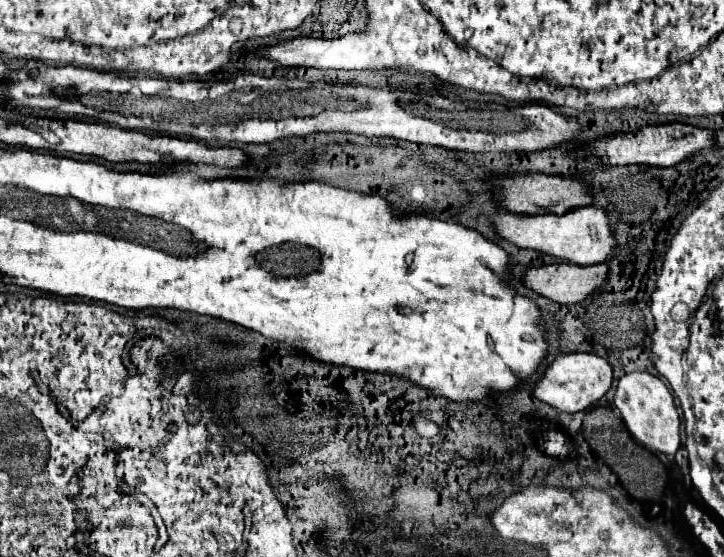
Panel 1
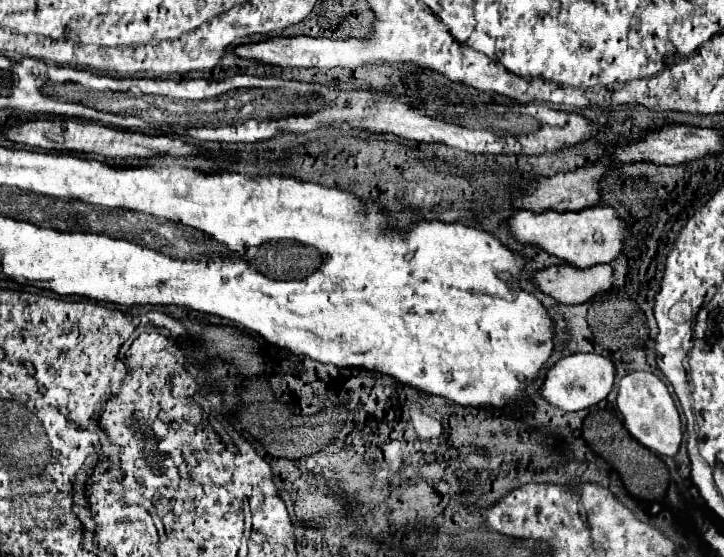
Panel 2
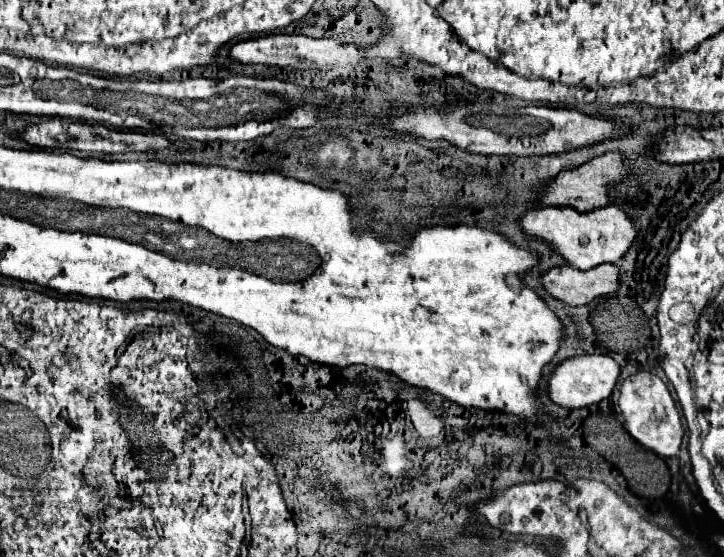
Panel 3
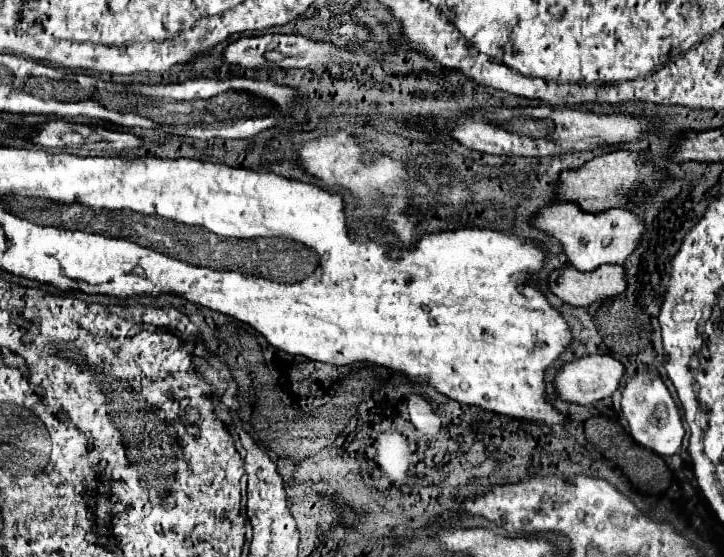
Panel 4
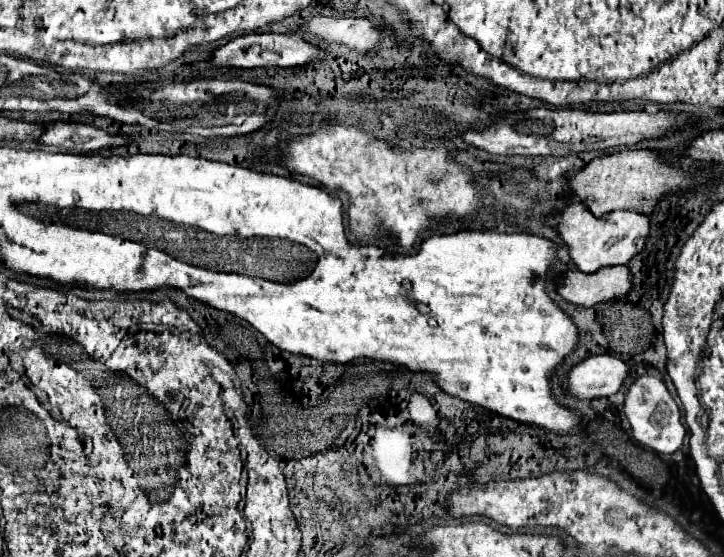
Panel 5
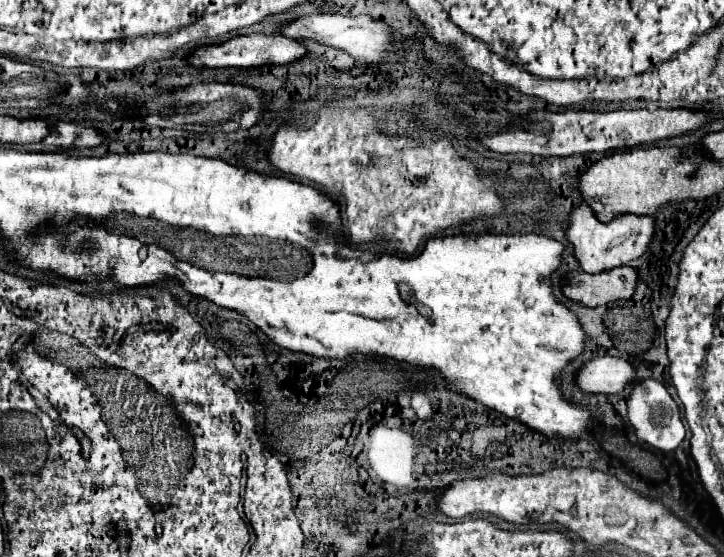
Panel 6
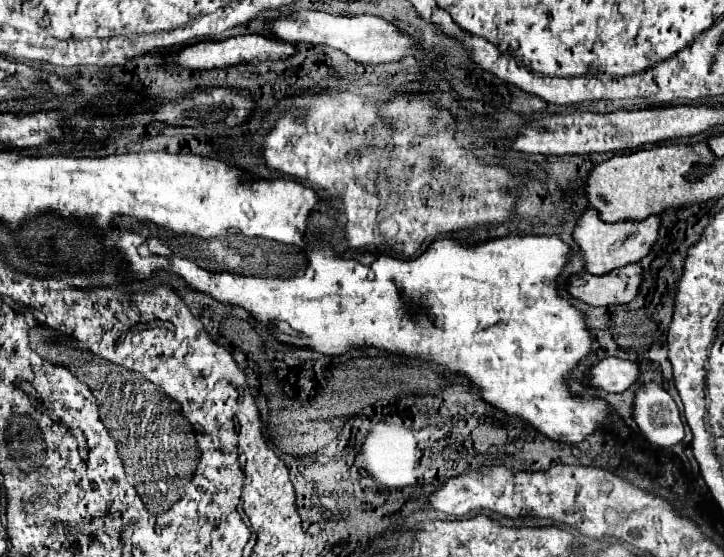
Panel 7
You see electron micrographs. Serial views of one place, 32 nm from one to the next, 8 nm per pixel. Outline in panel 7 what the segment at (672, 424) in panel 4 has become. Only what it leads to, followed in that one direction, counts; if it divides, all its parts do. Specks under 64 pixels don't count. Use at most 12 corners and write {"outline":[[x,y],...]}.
{"outline":[[646,382],[632,400],[632,420],[654,446],[672,448],[684,424],[672,396]]}

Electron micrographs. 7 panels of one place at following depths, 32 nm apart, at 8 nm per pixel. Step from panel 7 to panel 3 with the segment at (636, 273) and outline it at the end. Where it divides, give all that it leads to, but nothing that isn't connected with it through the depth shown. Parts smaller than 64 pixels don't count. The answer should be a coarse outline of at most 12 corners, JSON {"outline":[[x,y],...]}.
{"outline":[[600,264],[548,270],[542,286],[564,304],[584,306],[618,290],[618,268]]}

